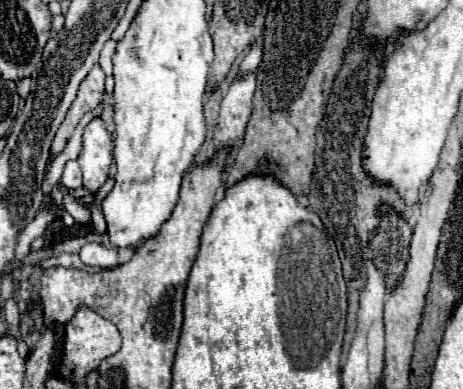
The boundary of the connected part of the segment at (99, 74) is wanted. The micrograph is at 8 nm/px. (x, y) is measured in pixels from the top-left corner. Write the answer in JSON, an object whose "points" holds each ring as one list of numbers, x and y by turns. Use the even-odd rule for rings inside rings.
{"points":[[94,64,94,68,82,80,78,94,76,94,76,100,72,102,64,122,58,126,58,132,56,132,54,142,52,142,52,158,64,150,64,146,66,146,68,138,72,136,74,128,78,126,80,118,86,112,94,110,102,102,102,98,104,98,104,72,102,72,100,64]]}

